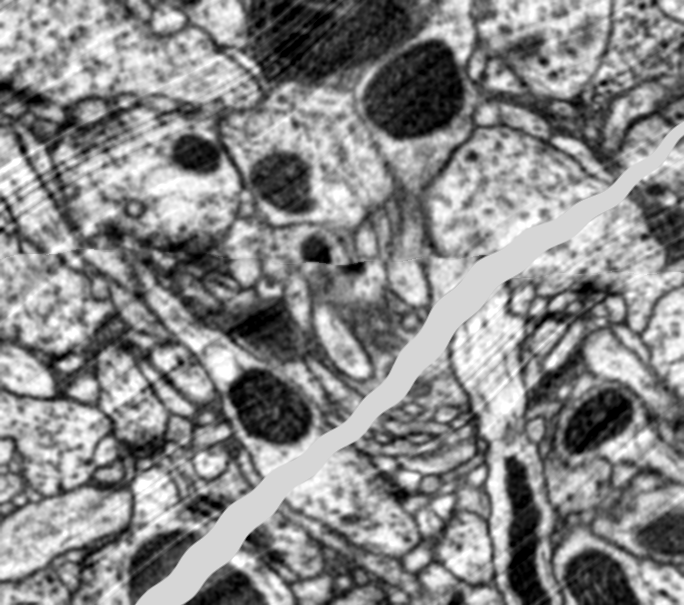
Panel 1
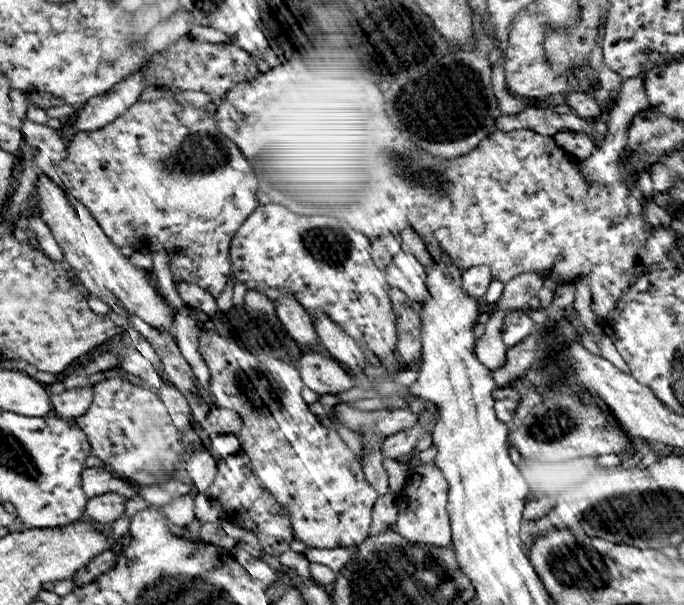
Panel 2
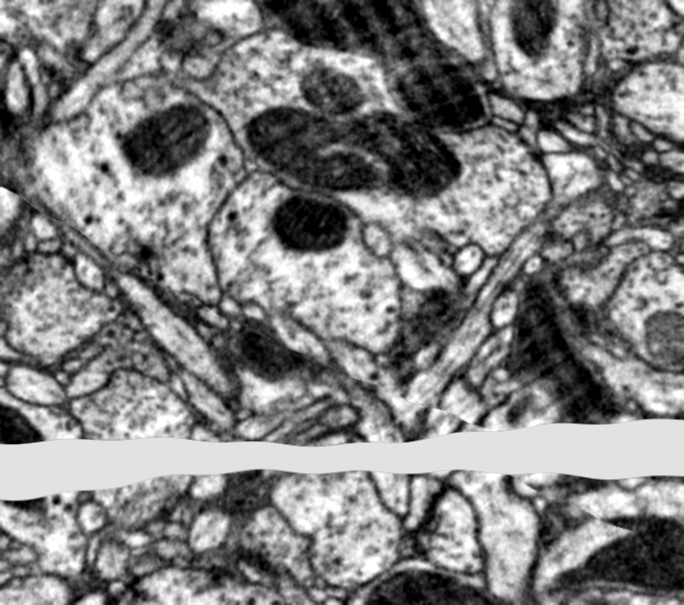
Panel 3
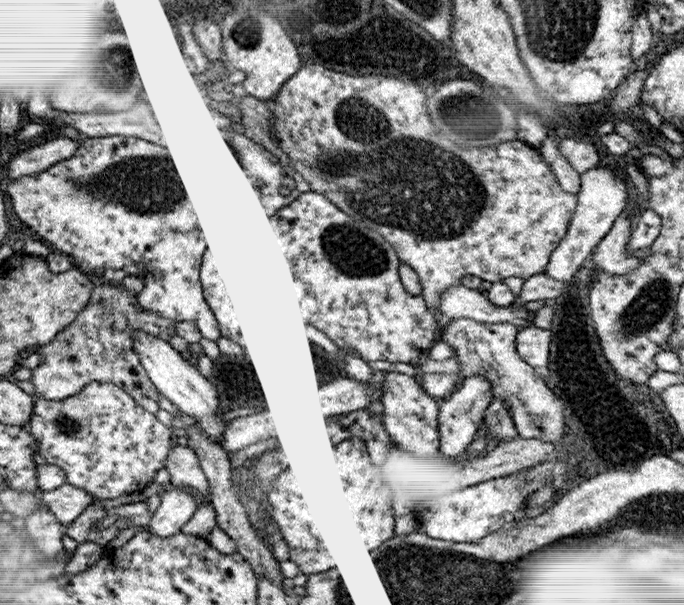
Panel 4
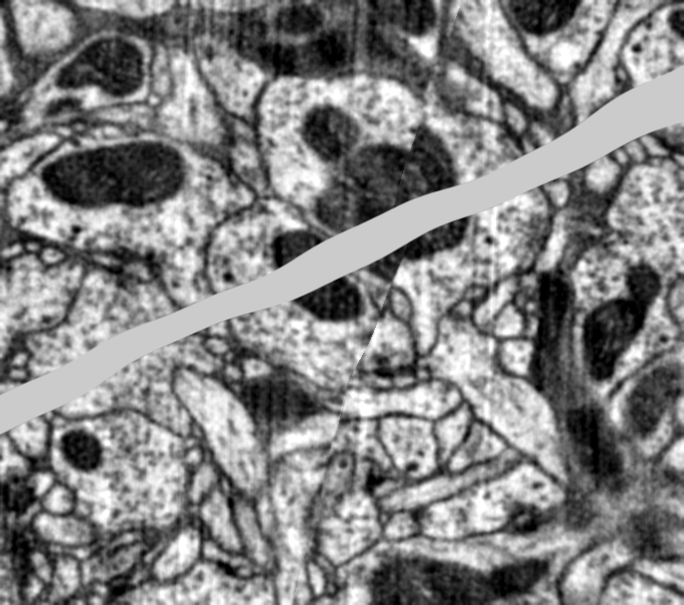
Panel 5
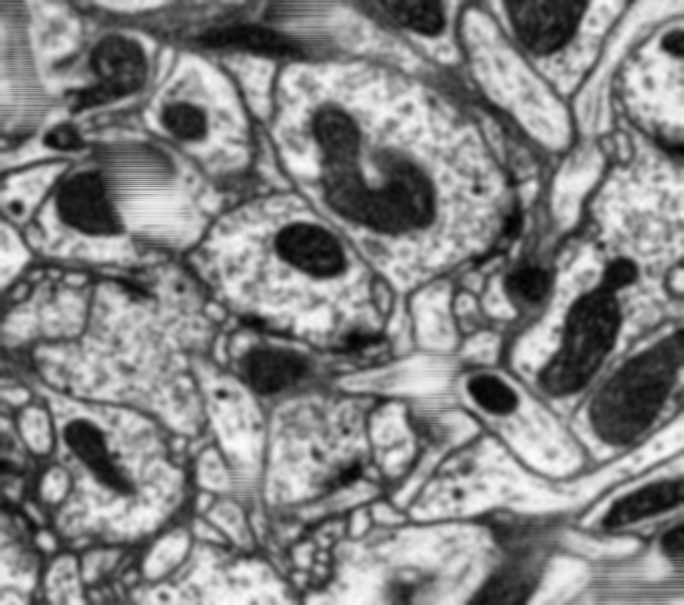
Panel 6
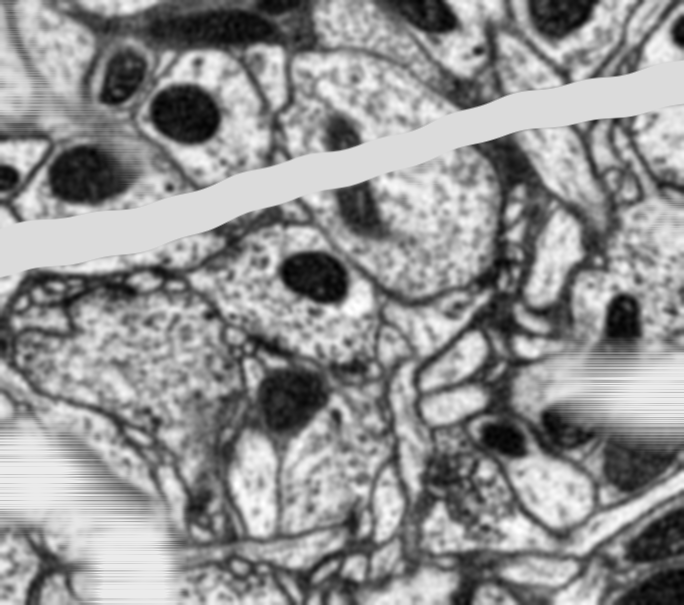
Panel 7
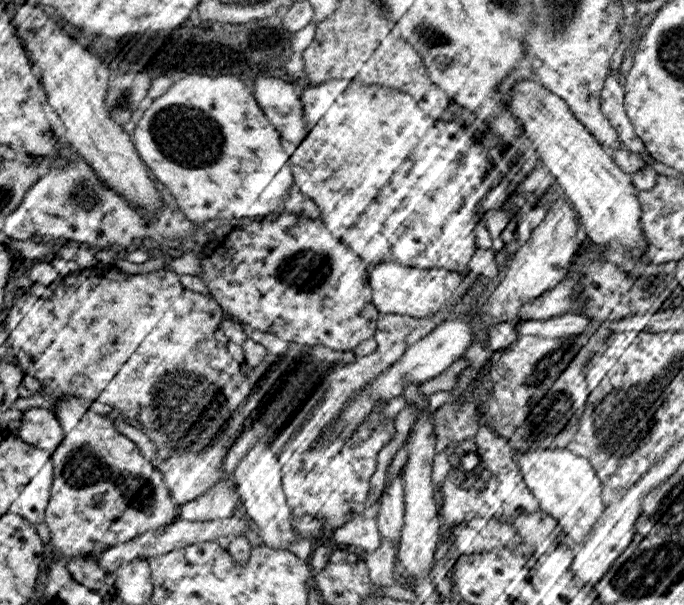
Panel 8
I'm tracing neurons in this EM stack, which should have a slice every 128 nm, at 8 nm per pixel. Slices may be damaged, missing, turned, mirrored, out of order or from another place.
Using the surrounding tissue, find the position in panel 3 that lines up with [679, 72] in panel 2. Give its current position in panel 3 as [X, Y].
[663, 86]

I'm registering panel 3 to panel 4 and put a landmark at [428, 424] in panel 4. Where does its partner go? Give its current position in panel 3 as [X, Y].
[422, 415]

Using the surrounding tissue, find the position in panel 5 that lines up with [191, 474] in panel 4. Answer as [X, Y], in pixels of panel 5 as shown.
[212, 496]

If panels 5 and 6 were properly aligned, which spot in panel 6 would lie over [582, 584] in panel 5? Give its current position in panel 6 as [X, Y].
[562, 564]

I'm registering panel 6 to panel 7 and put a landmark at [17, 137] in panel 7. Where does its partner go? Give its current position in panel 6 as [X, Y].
[26, 166]

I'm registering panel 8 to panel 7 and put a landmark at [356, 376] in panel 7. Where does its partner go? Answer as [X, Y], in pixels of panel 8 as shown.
[356, 359]

